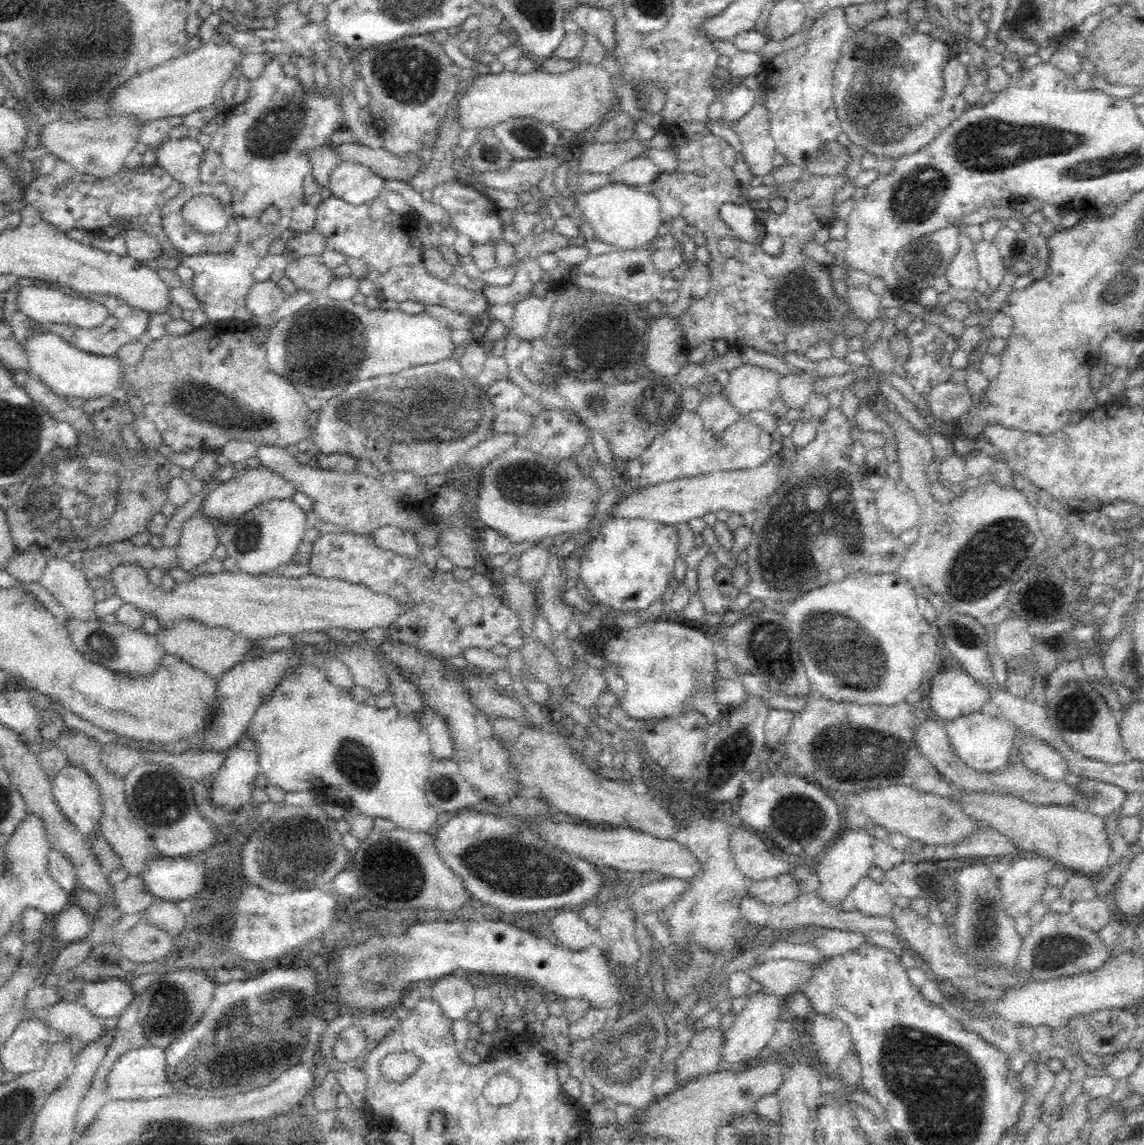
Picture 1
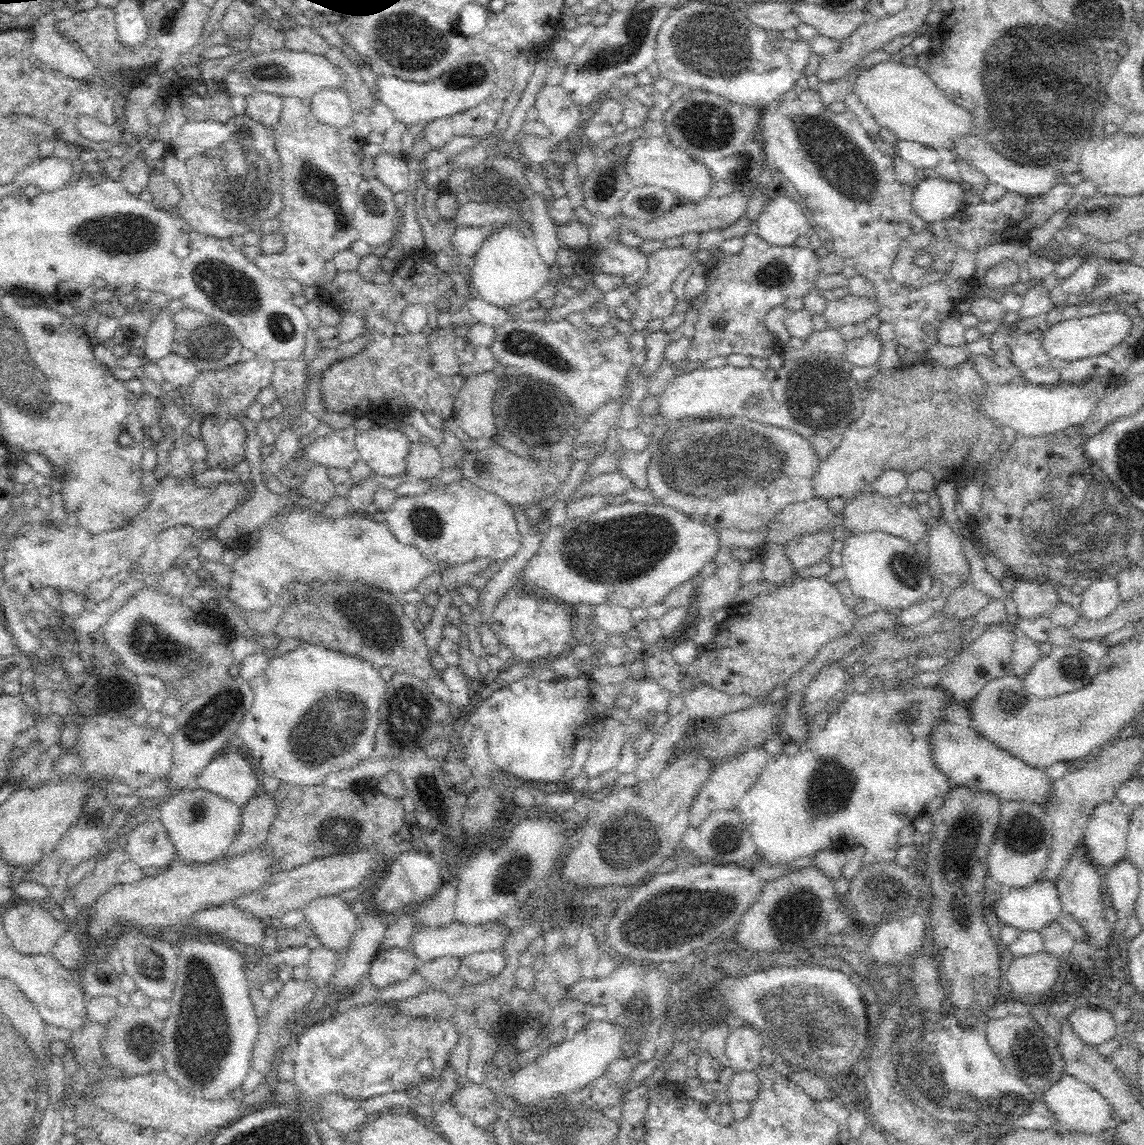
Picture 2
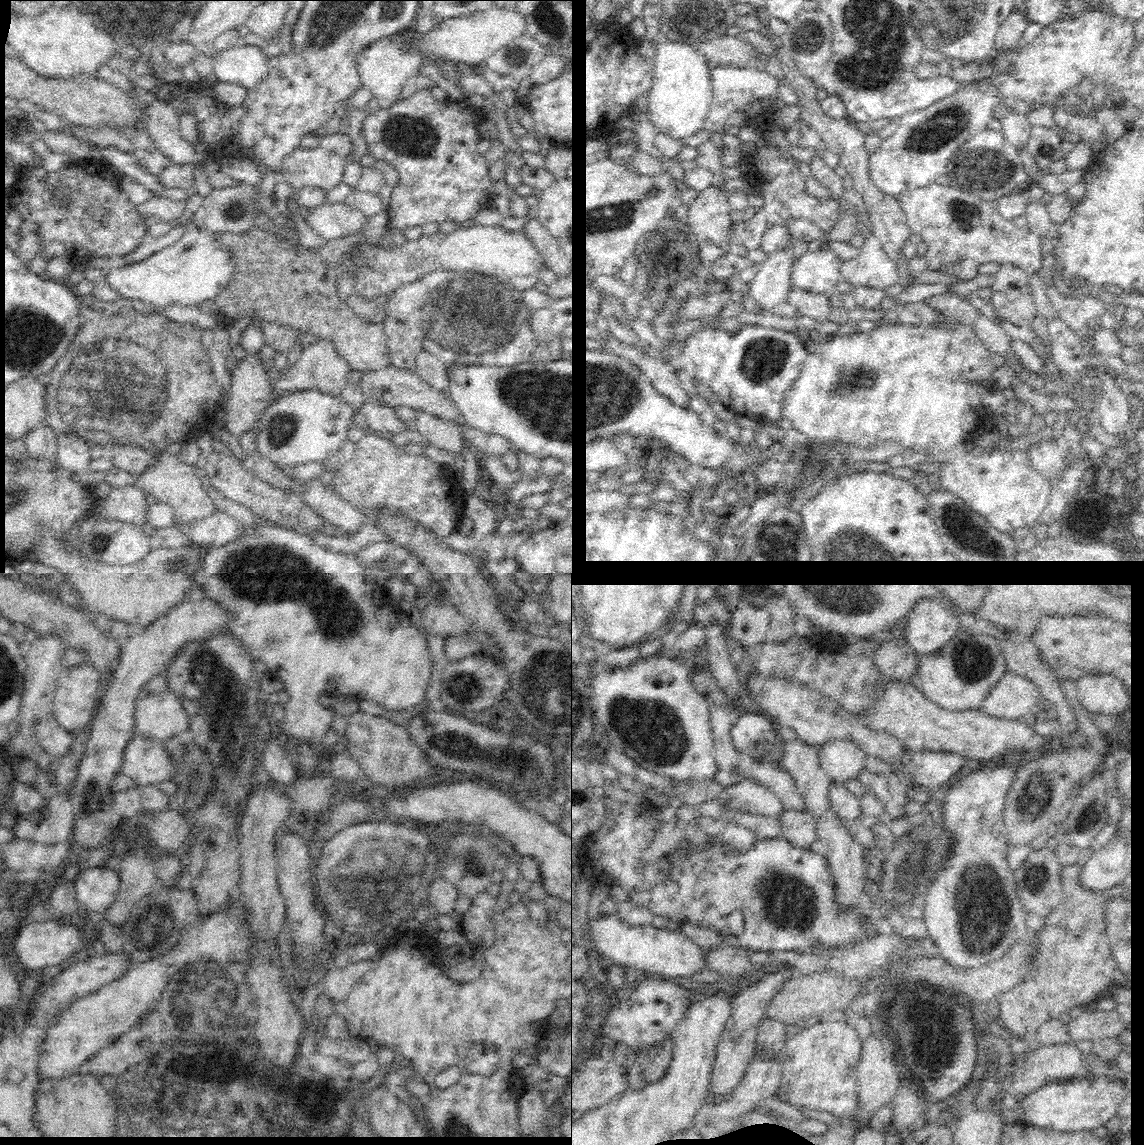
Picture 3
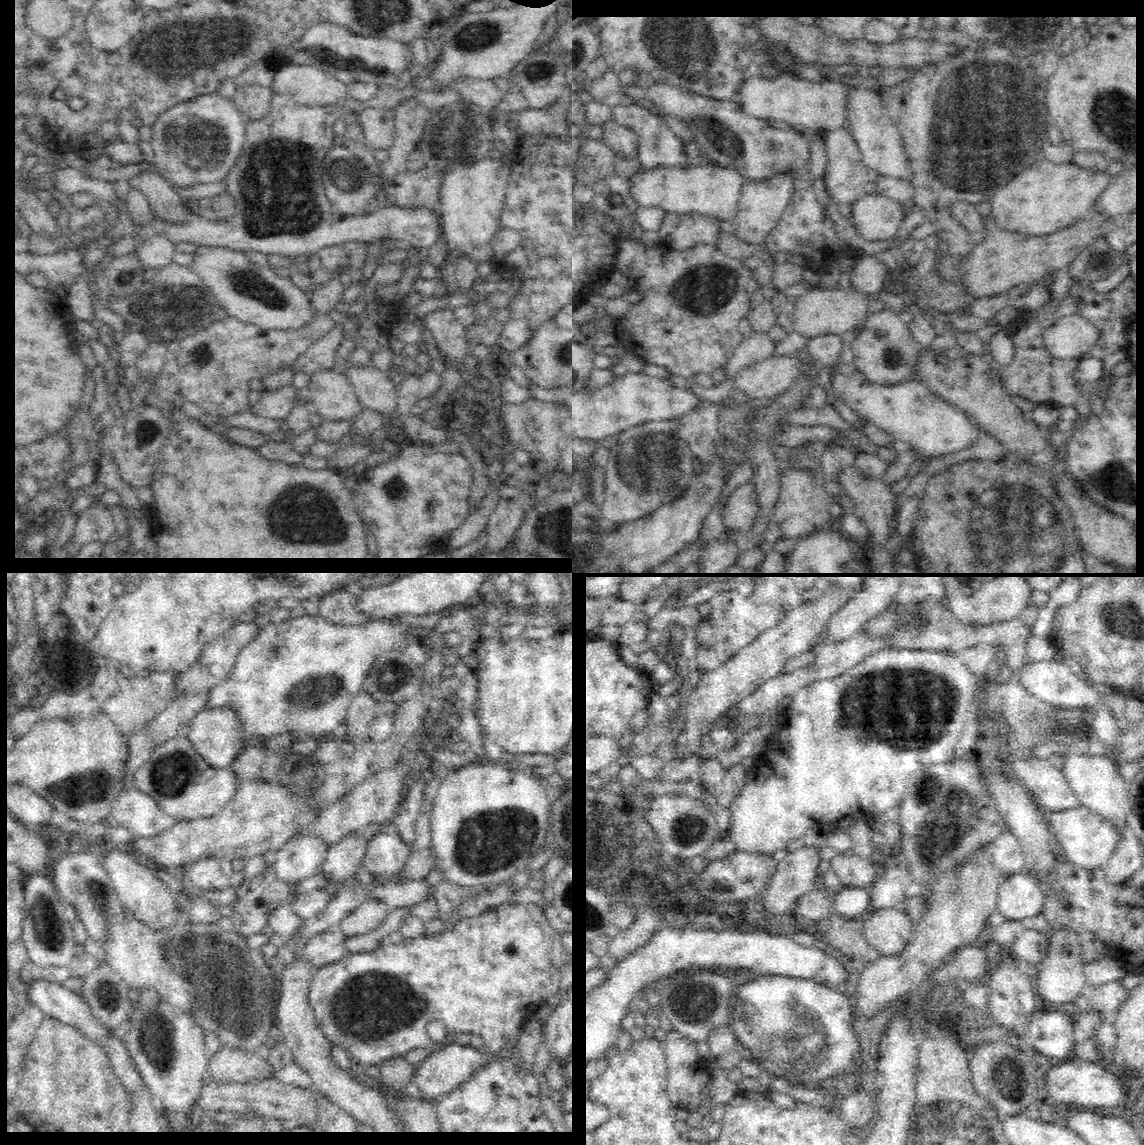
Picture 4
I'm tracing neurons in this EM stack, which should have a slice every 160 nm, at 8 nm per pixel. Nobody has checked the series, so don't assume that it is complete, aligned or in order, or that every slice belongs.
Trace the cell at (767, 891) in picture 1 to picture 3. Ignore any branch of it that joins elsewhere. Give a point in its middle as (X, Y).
(798, 828)

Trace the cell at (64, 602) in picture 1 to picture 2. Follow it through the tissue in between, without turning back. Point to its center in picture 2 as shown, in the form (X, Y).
(1101, 598)

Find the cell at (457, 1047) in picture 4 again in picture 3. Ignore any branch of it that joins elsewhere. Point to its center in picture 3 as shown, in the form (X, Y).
(670, 953)

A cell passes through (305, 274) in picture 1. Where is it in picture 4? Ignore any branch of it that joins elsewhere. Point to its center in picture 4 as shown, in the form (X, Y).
(833, 311)

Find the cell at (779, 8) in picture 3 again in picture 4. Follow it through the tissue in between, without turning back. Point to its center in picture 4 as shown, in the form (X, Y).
(377, 124)

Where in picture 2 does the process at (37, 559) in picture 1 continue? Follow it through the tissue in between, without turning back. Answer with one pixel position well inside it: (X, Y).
(1135, 580)

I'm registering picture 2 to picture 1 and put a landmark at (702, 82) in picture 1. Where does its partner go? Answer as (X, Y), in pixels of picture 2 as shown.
(421, 159)

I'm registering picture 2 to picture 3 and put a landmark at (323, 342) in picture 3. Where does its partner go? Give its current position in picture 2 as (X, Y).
(861, 474)

